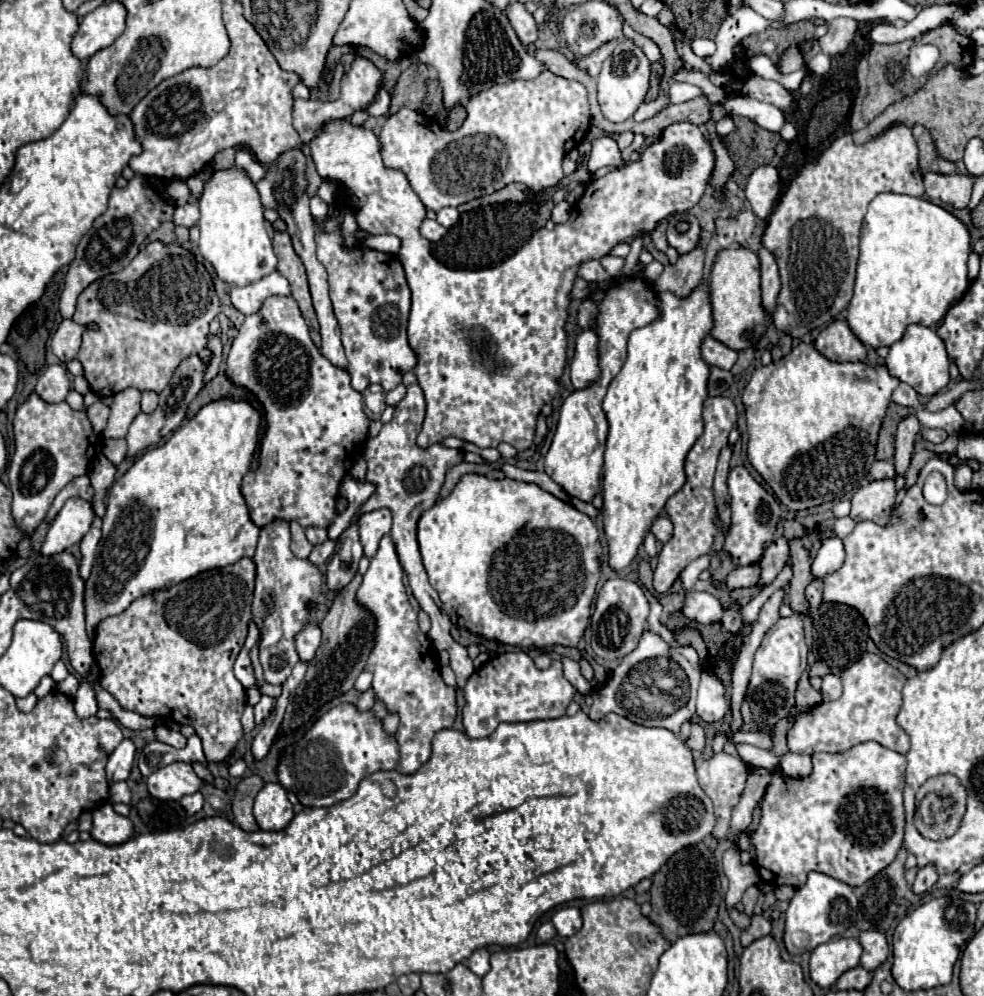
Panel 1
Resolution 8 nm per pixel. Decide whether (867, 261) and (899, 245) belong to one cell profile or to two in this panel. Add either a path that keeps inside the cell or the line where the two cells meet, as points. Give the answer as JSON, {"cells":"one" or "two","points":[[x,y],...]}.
{"cells":"one","points":[[883,247]]}

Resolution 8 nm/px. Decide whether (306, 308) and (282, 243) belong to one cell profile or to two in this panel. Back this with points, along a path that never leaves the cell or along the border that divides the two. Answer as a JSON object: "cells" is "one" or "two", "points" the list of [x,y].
{"cells":"one","points":[[295,276]]}

